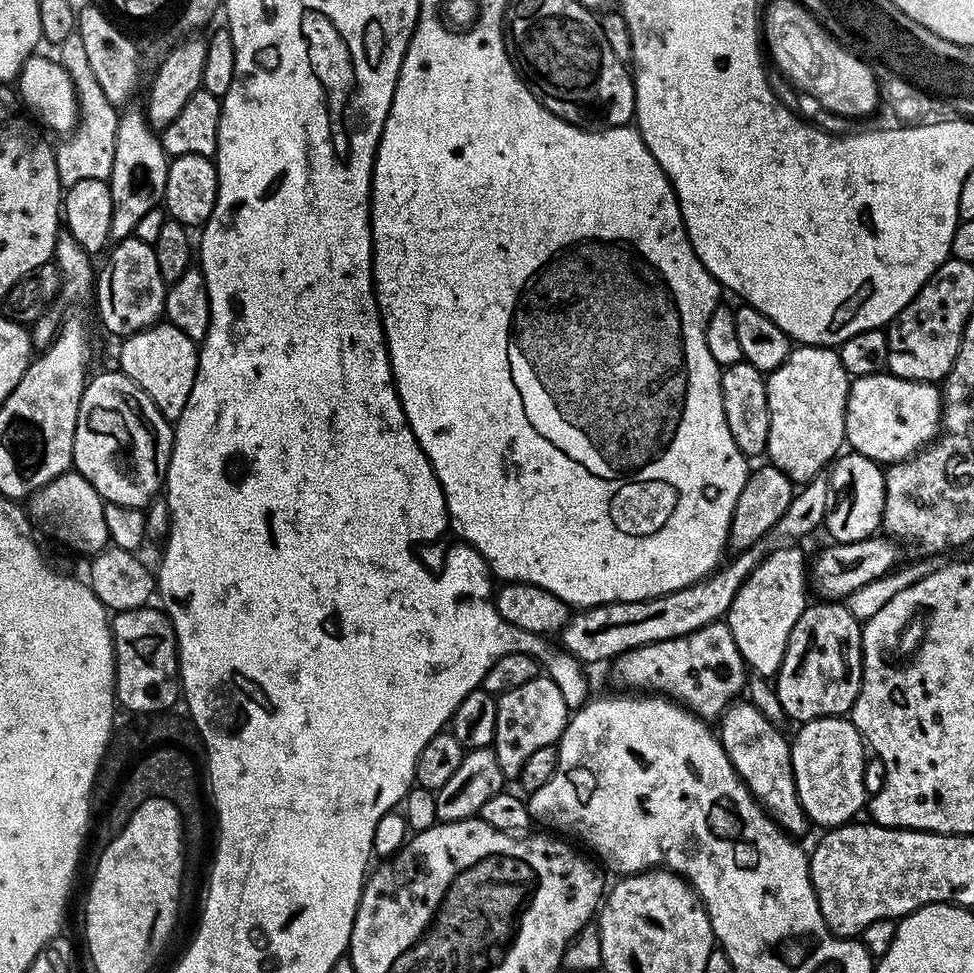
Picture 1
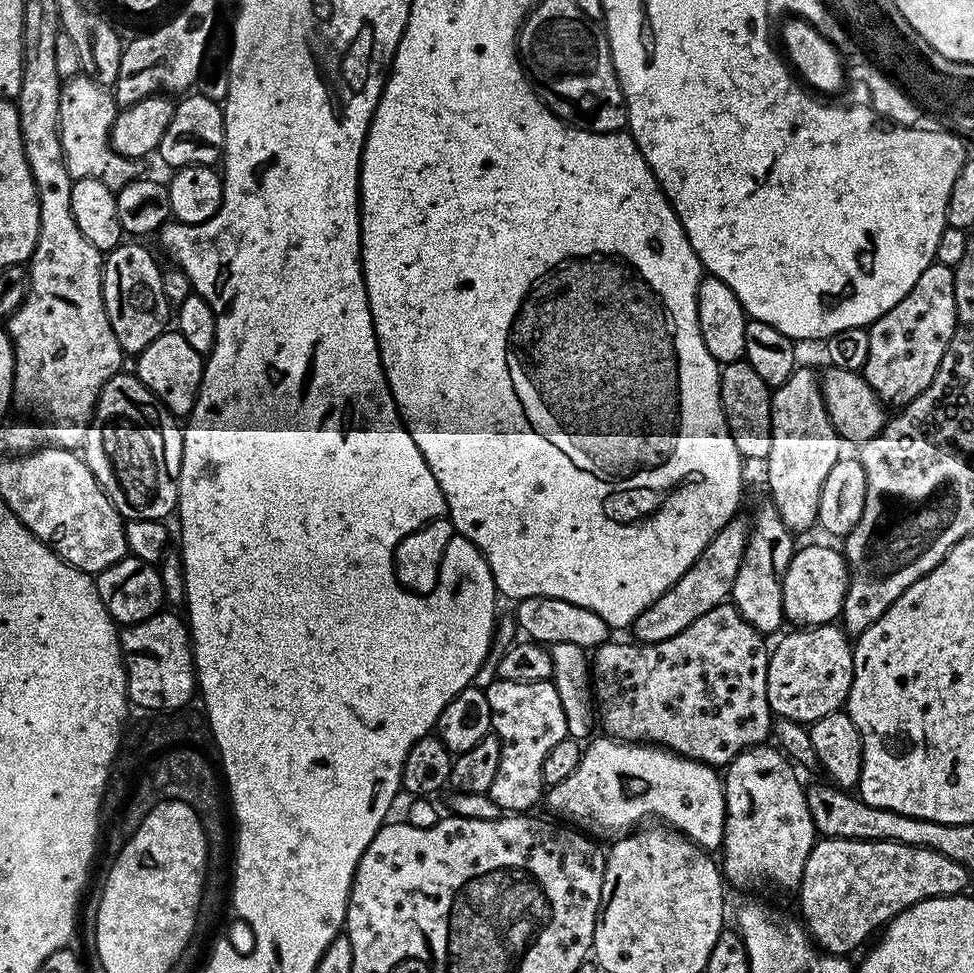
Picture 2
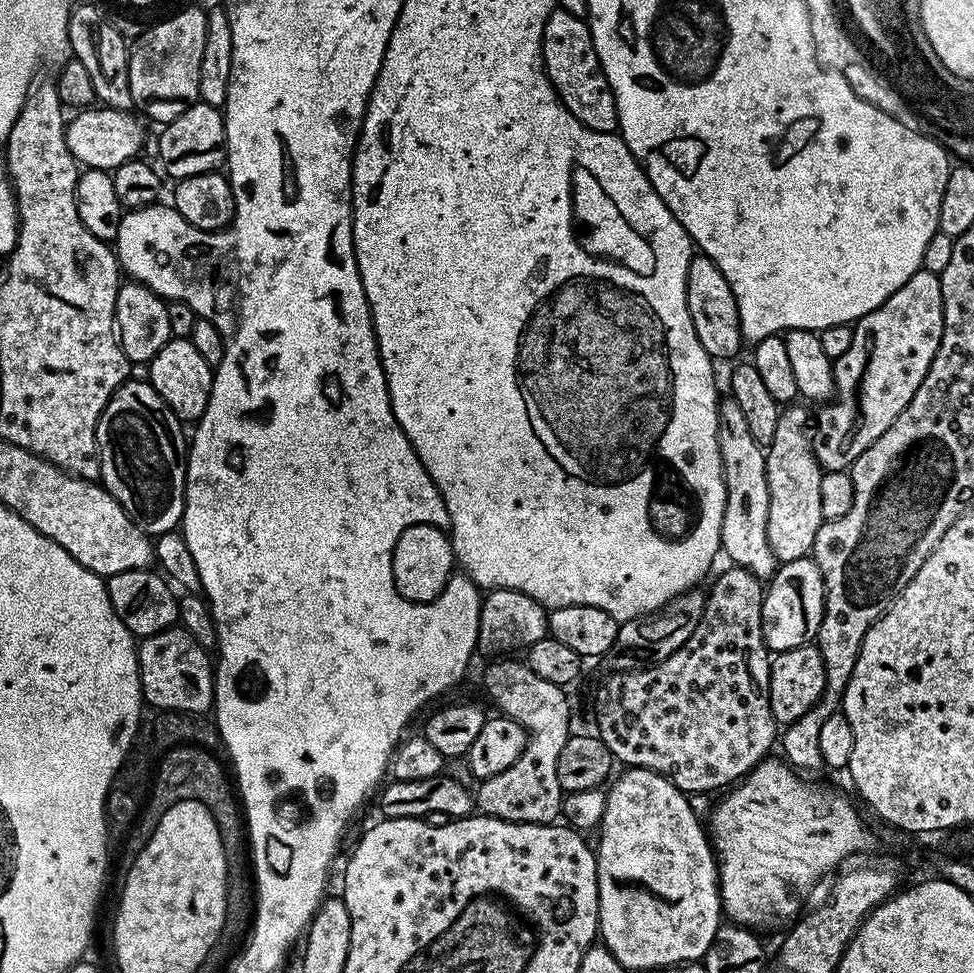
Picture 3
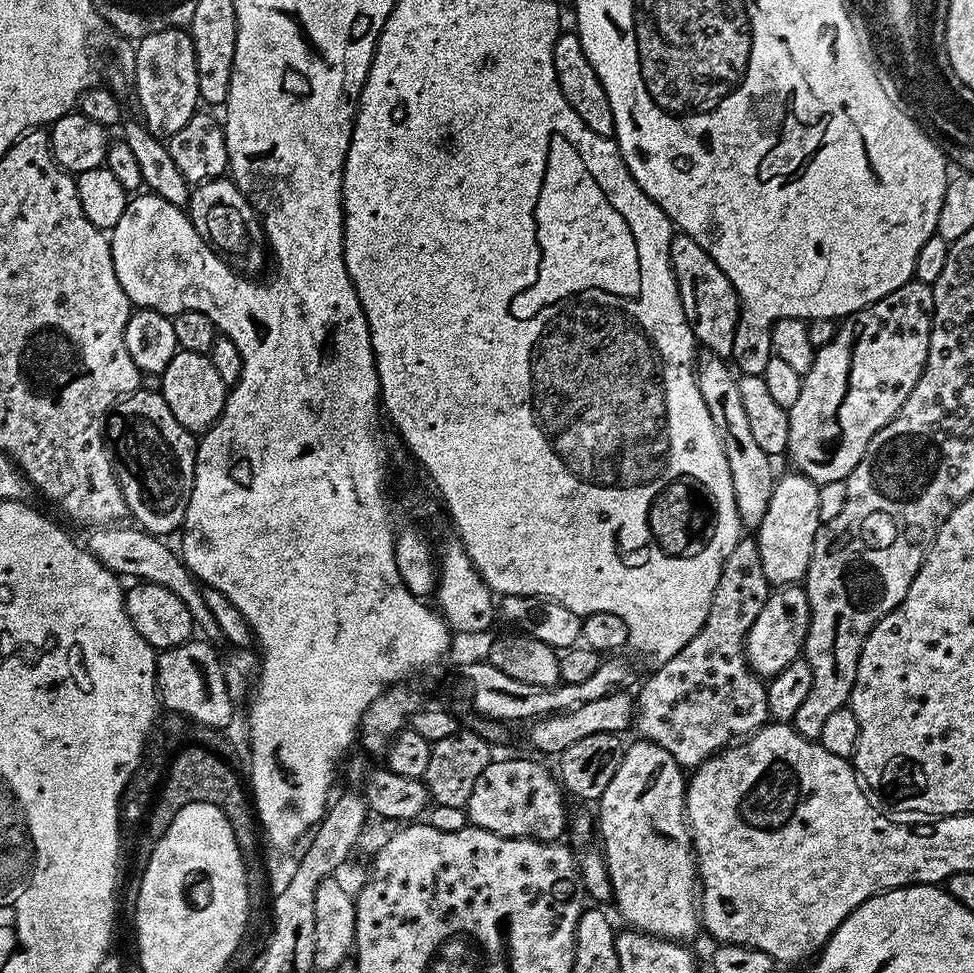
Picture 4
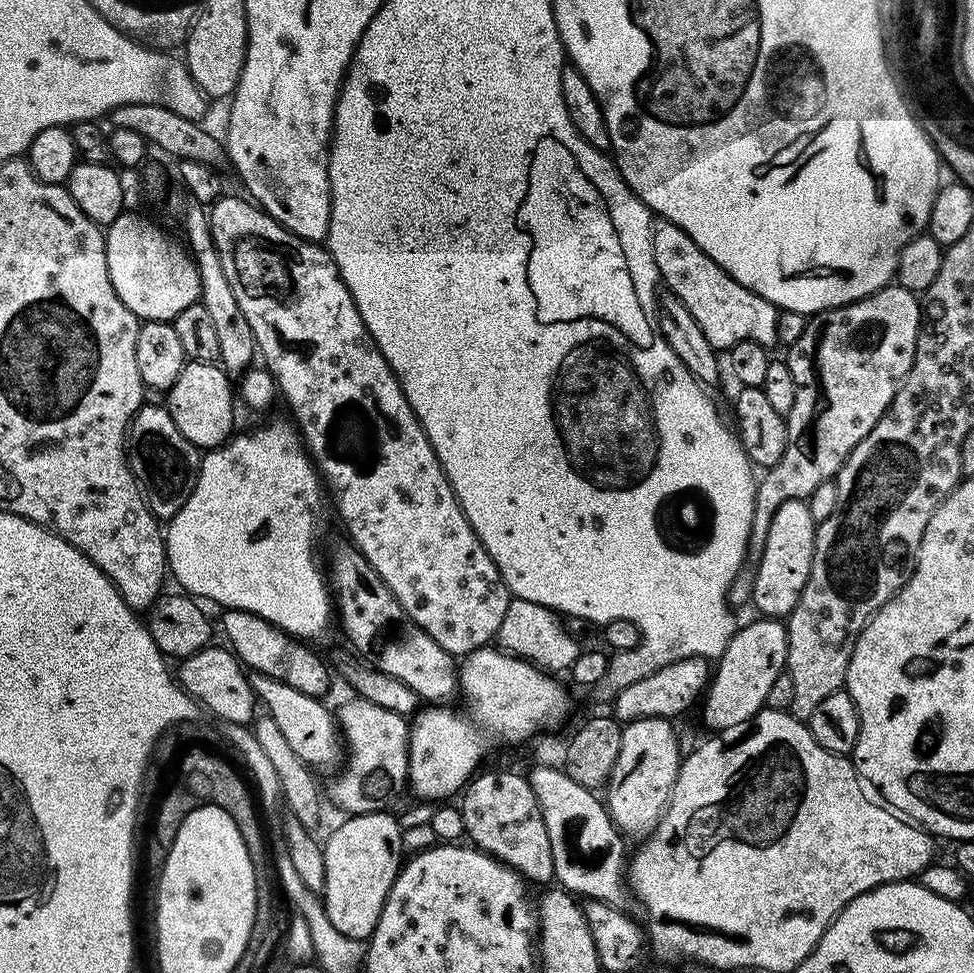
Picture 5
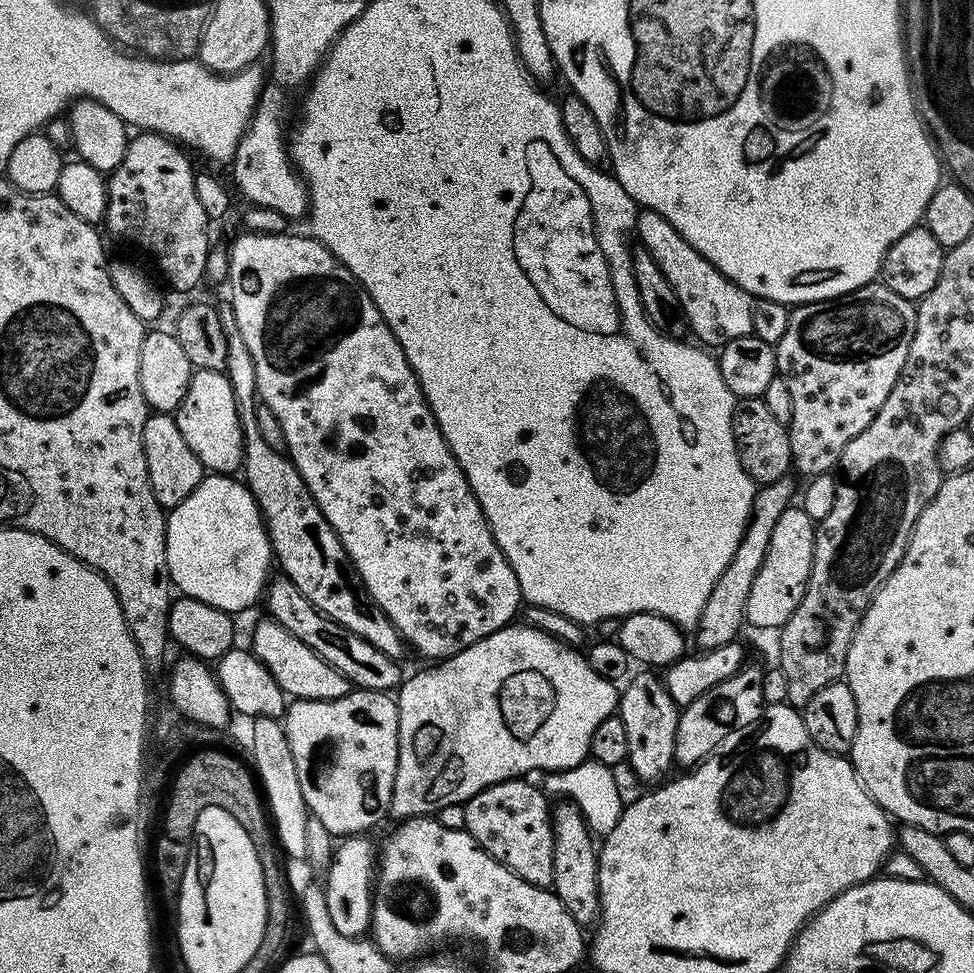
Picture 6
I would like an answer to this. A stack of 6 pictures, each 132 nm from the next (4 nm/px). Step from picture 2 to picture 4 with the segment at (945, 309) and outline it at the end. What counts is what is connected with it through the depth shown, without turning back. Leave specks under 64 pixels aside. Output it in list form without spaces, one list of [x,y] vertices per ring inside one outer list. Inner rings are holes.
[[[911,279],[898,286],[878,302],[859,308],[839,321],[834,338],[826,346],[816,349],[816,357],[810,370],[804,375],[802,394],[798,402],[788,409],[790,442],[786,460],[793,464],[799,475],[810,478],[818,486],[826,482],[847,481],[849,474],[858,466],[870,438],[882,430],[902,410],[910,390],[918,386],[922,370],[926,366],[926,354],[930,350],[930,330],[934,314],[934,294],[931,284]]]

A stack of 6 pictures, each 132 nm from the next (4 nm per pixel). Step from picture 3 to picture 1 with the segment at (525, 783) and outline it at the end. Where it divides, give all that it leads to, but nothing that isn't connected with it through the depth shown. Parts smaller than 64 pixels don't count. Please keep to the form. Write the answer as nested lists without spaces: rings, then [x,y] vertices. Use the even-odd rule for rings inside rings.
[[[546,674],[535,676],[514,690],[503,692],[496,697],[496,709],[498,722],[494,722],[494,738],[490,747],[498,758],[498,766],[502,766],[505,781],[512,782],[520,777],[522,766],[526,766],[534,750],[542,750],[542,746],[559,741],[568,725],[570,709],[566,706],[566,698],[562,698],[562,690],[558,690],[556,683]]]

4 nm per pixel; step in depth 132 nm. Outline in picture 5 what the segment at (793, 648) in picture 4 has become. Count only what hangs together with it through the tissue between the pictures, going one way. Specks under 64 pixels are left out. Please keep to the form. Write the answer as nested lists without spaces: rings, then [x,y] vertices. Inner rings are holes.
[[[755,618],[748,625],[737,627],[732,641],[718,658],[714,675],[703,697],[704,724],[708,730],[723,730],[745,724],[768,703],[770,686],[785,675],[788,662],[788,629],[780,618]]]

